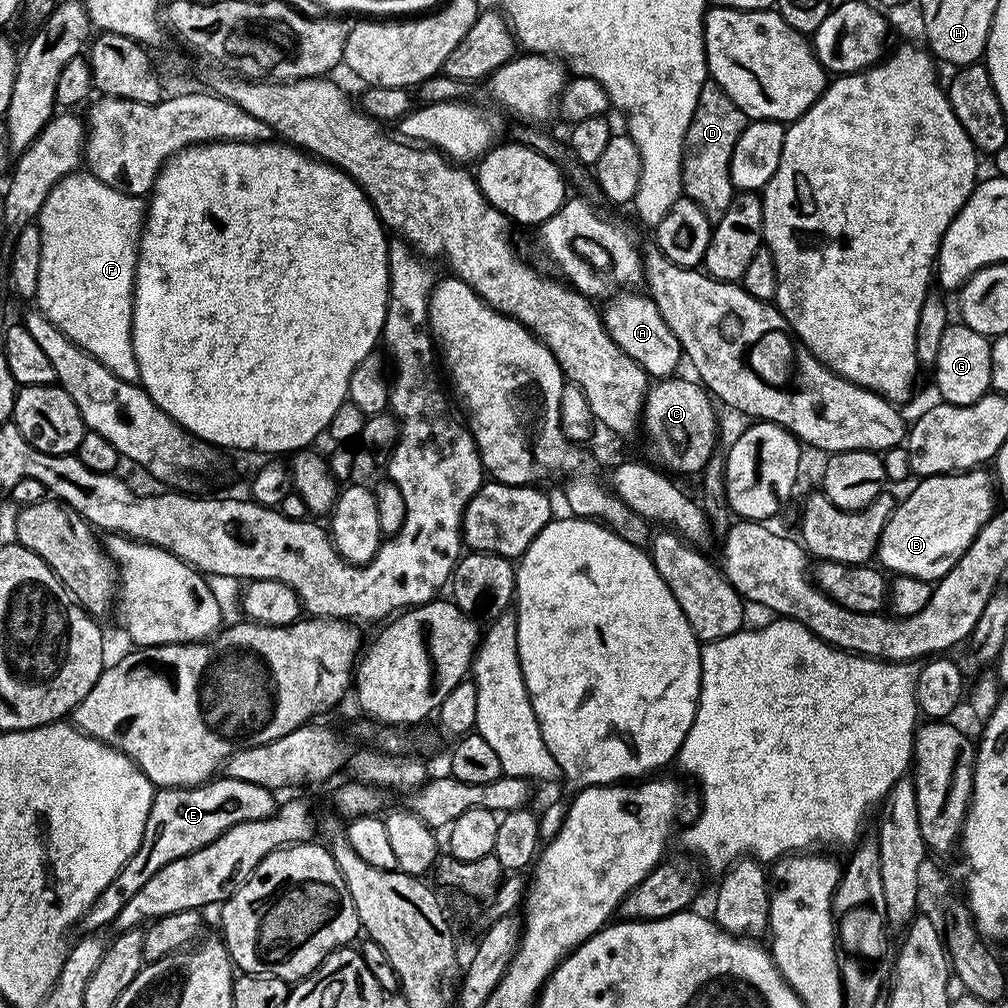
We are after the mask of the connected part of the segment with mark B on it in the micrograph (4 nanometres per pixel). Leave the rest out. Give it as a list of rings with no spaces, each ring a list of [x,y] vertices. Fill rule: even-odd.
[[[984,470],[966,472],[945,472],[943,476],[926,476],[905,500],[901,499],[892,516],[882,530],[880,540],[874,549],[875,559],[881,569],[899,576],[912,576],[914,579],[935,582],[941,580],[960,561],[962,554],[974,542],[978,530],[994,515],[992,494],[994,484],[989,473]]]

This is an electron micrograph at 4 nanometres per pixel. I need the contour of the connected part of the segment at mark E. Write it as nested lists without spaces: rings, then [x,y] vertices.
[[[213,778],[207,784],[195,784],[192,788],[162,788],[152,797],[150,814],[146,818],[146,830],[142,834],[142,842],[138,850],[124,864],[124,869],[102,890],[102,894],[84,915],[82,924],[89,933],[101,931],[103,924],[115,925],[118,913],[166,862],[174,862],[174,858],[182,858],[218,838],[230,826],[240,822],[254,822],[272,815],[274,803],[273,793],[262,786],[254,786],[254,782],[242,782],[227,778]]]

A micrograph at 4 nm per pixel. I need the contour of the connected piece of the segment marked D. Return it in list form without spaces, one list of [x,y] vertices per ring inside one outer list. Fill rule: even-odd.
[[[709,82],[704,85],[698,98],[698,106],[694,106],[694,118],[690,118],[688,133],[684,139],[684,162],[682,174],[683,195],[687,199],[698,202],[708,219],[715,222],[726,214],[734,195],[730,162],[734,158],[734,146],[738,146],[738,138],[748,128],[748,115],[722,89]]]

